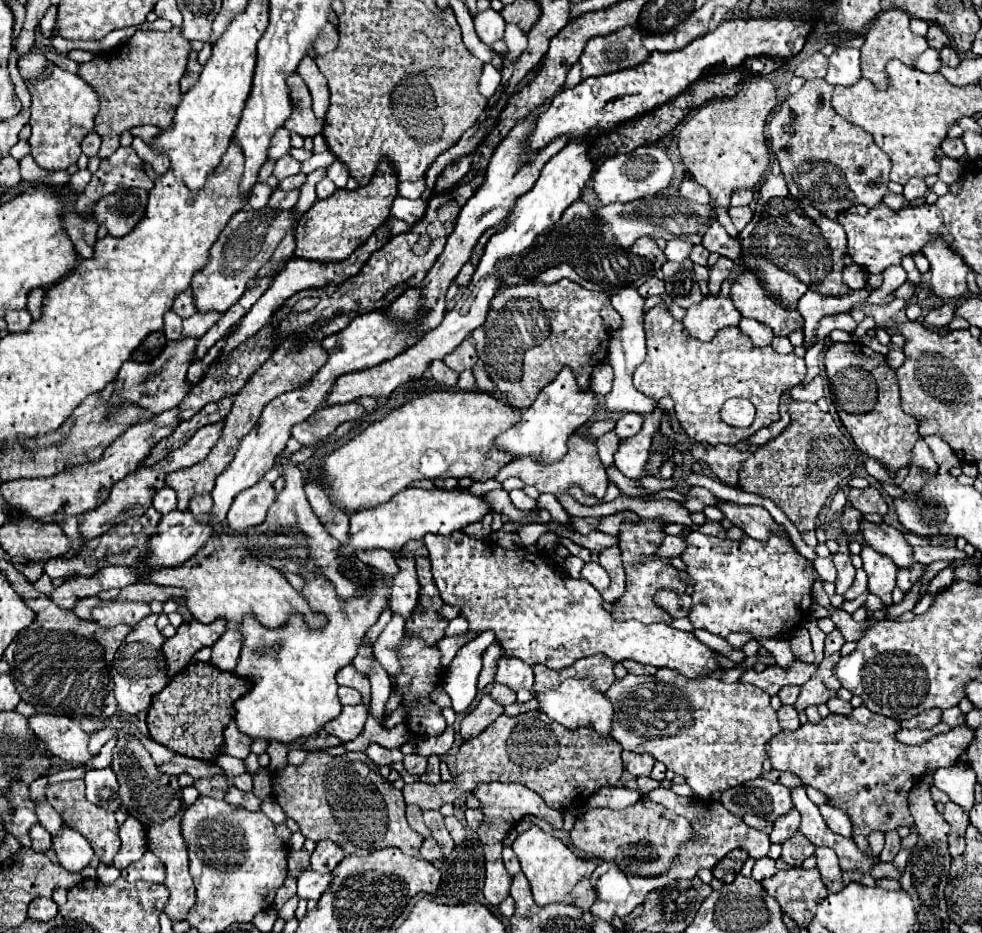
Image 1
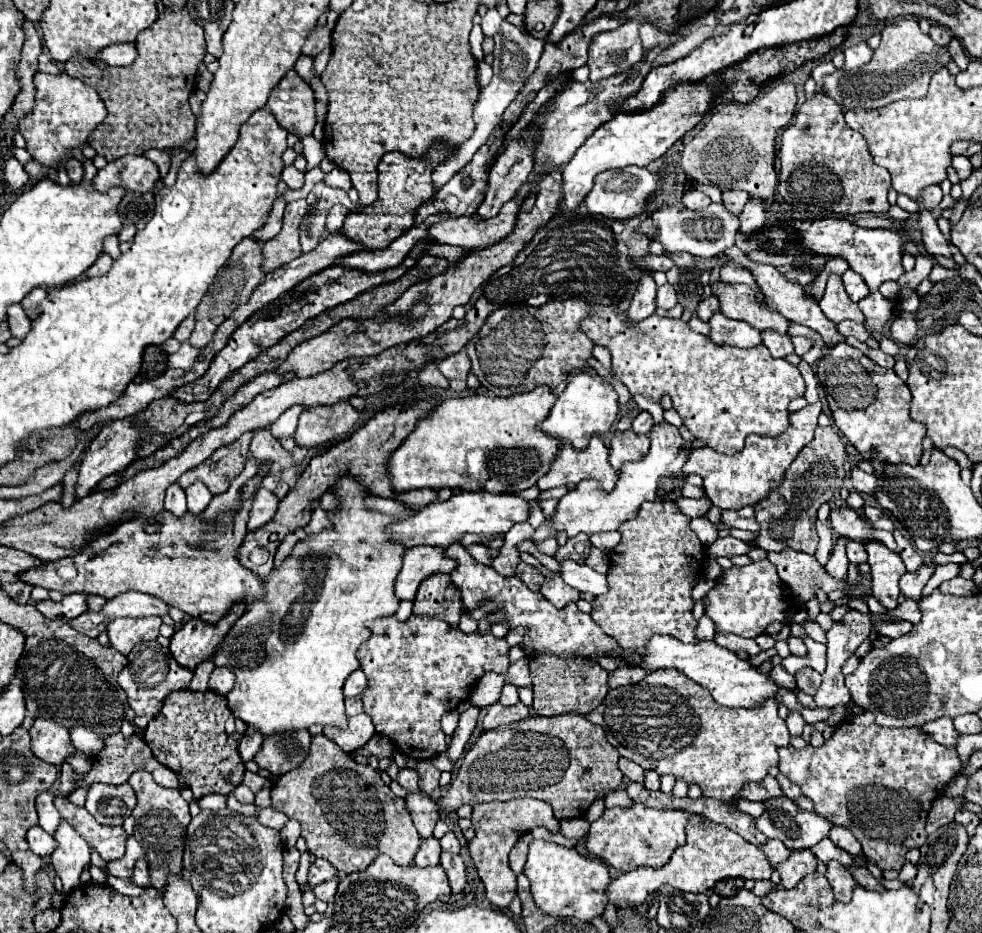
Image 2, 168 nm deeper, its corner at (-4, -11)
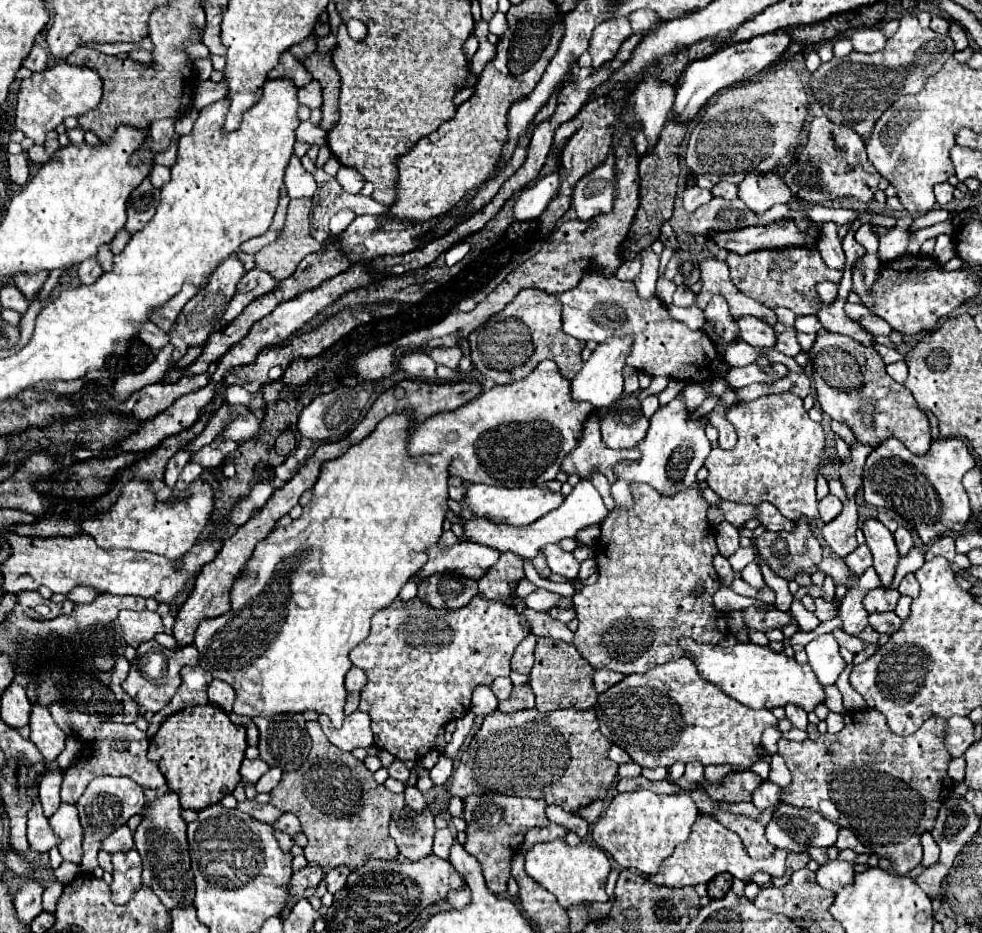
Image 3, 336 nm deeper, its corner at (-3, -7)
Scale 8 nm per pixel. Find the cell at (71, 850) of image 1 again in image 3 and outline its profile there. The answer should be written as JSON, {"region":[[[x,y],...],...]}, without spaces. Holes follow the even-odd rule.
{"region":[[[60,804],[56,814],[50,818],[50,826],[58,838],[62,838],[58,850],[64,860],[80,864],[82,860],[82,826],[74,804]]]}

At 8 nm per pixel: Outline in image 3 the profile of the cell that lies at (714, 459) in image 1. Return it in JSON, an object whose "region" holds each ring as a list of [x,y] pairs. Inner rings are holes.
{"region":[[[790,392],[762,396],[752,402],[742,402],[736,408],[728,410],[728,420],[738,430],[738,442],[732,450],[712,448],[704,466],[708,468],[708,486],[724,500],[738,504],[756,504],[770,502],[780,514],[788,520],[796,520],[796,516],[808,516],[810,520],[818,518],[818,500],[816,500],[816,466],[820,462],[820,450],[824,446],[824,430],[820,424],[812,422],[808,412],[802,406],[802,400]]]}

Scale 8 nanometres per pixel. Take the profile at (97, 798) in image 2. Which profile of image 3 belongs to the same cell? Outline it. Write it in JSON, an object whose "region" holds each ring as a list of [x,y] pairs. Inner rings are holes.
{"region":[[[98,776],[88,784],[86,792],[76,802],[76,808],[80,812],[80,822],[84,828],[84,856],[82,856],[82,864],[80,864],[82,872],[92,874],[92,870],[98,866],[96,856],[100,850],[100,840],[104,840],[104,836],[108,836],[108,834],[112,834],[118,826],[126,824],[130,816],[140,814],[144,802],[146,802],[144,788],[128,778]]]}

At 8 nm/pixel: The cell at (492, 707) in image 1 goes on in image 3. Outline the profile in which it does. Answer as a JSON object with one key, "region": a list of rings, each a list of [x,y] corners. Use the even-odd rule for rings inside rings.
{"region":[[[514,686],[510,700],[504,700],[498,704],[498,710],[506,714],[526,710],[526,708],[534,708],[534,696],[532,696],[530,686]]]}

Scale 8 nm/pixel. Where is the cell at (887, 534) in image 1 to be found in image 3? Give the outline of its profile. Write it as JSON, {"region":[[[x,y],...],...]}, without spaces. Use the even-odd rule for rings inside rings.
{"region":[[[828,494],[826,498],[822,498],[820,502],[818,502],[818,510],[820,510],[820,518],[822,518],[822,522],[830,522],[830,520],[834,520],[840,512],[842,512],[842,502],[836,498],[836,496],[832,496],[832,494]]]}

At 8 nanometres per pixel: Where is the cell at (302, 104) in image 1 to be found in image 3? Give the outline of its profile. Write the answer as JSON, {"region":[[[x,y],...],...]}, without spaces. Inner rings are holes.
{"region":[[[284,52],[284,56],[280,58],[280,64],[270,72],[268,78],[270,80],[288,78],[294,82],[294,86],[306,86],[312,82],[312,74],[290,52]]]}

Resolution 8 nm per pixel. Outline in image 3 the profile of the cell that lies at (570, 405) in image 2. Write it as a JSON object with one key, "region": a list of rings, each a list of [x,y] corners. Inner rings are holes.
{"region":[[[616,338],[608,340],[604,344],[598,344],[598,348],[592,352],[592,356],[584,362],[582,370],[572,378],[570,382],[570,396],[578,402],[592,404],[594,412],[600,414],[600,410],[608,410],[616,400],[622,396],[622,368],[626,366],[626,356],[630,352],[632,340],[628,338]]]}

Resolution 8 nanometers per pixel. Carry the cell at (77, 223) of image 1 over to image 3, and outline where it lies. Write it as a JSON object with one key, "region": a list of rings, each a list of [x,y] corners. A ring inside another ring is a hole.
{"region":[[[84,260],[80,266],[78,266],[78,276],[80,276],[80,282],[82,284],[94,284],[100,274],[102,274],[102,266],[98,264],[98,260]]]}

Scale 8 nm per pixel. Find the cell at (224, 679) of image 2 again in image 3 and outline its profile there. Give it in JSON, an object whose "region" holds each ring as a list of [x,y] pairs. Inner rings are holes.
{"region":[[[214,678],[208,686],[208,698],[210,698],[210,702],[218,704],[220,708],[224,708],[230,714],[232,702],[234,702],[234,688],[230,684]]]}

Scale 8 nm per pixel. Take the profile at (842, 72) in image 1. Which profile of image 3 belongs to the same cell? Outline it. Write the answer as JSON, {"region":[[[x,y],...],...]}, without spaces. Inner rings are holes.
{"region":[[[858,28],[850,34],[850,40],[852,40],[854,50],[864,52],[864,54],[878,52],[886,44],[886,36],[876,28]]]}

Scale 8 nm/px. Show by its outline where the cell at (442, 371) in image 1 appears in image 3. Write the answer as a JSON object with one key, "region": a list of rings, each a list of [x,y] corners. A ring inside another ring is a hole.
{"region":[[[424,352],[402,356],[402,370],[406,370],[412,376],[424,378],[424,380],[436,378],[436,362]]]}

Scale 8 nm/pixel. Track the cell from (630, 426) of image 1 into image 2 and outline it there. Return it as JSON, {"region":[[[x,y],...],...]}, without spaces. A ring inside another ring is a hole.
{"region":[[[639,412],[637,418],[633,420],[633,432],[637,432],[637,434],[647,434],[651,430],[651,426],[653,426],[653,418],[649,412]]]}

